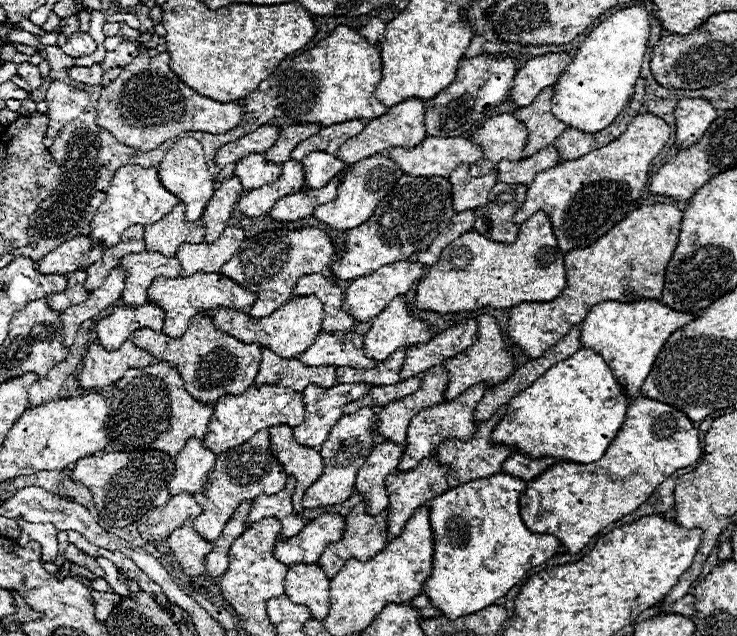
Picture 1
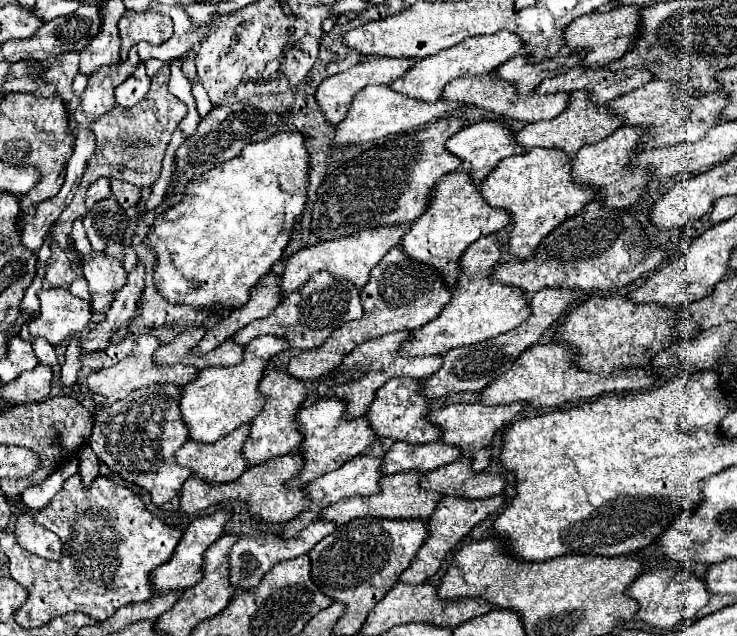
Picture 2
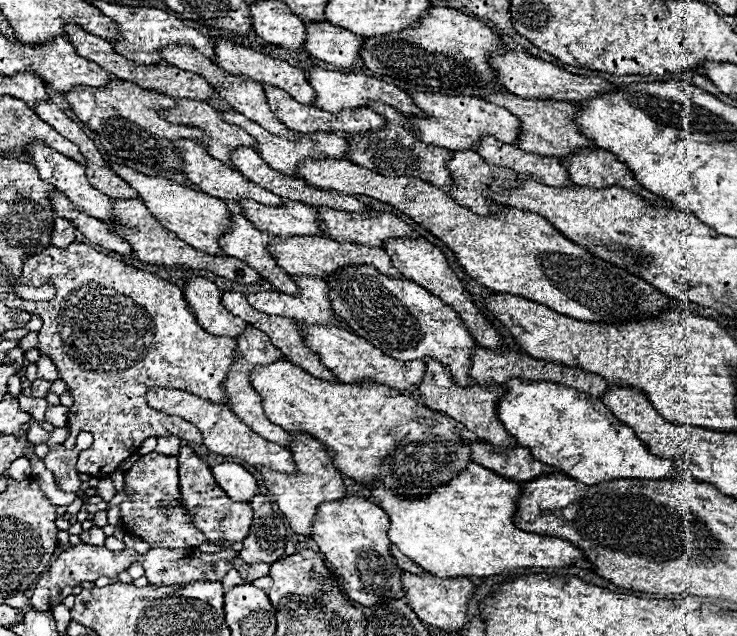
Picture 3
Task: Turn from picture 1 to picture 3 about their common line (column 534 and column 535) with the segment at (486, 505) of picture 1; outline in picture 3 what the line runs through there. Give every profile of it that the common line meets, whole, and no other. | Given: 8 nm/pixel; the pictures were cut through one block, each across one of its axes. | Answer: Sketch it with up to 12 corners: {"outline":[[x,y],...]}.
{"outline":[[480,464],[424,498],[384,482],[390,542],[438,578],[584,560],[514,526],[520,484]]}

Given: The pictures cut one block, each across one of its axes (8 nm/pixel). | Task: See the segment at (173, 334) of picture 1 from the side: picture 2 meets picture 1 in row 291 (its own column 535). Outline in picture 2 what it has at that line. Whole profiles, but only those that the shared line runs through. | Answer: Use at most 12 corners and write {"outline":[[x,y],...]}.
{"outline":[[556,148],[504,158],[480,184],[528,260],[594,200]]}

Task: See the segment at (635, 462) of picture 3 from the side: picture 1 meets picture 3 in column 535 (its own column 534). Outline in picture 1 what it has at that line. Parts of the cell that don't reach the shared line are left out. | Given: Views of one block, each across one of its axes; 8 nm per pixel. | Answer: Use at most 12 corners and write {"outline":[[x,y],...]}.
{"outline":[[580,348],[508,402],[492,442],[590,464],[630,398]]}

